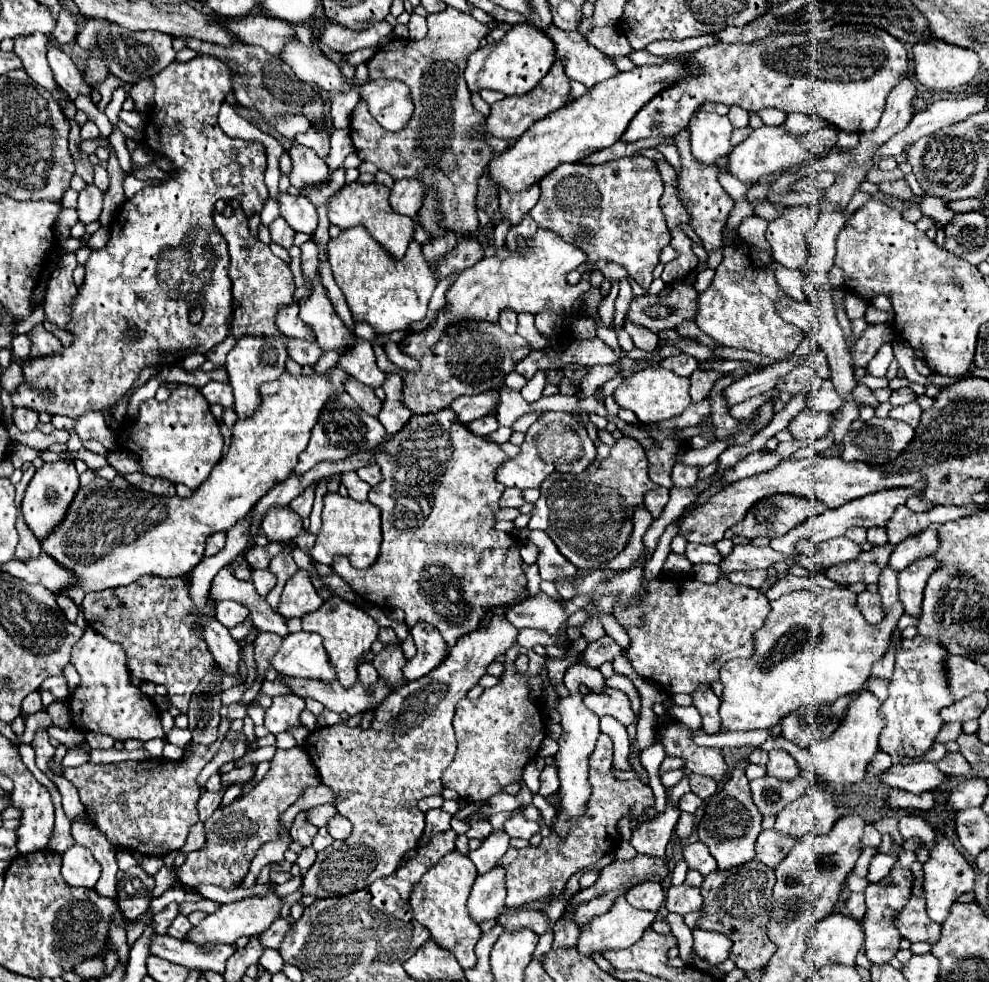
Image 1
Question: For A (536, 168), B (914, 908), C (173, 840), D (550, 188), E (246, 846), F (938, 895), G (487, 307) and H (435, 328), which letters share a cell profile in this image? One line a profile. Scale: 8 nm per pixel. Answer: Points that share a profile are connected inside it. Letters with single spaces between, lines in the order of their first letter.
A
B
C
D
E
F
G H

